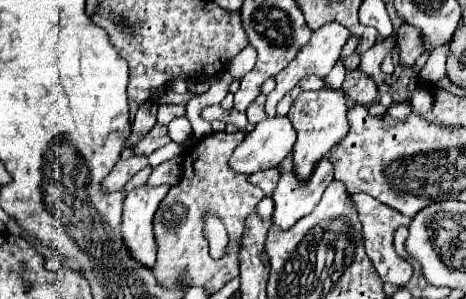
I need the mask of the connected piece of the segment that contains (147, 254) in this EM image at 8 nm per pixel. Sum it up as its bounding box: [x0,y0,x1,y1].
[122,185,170,267]

